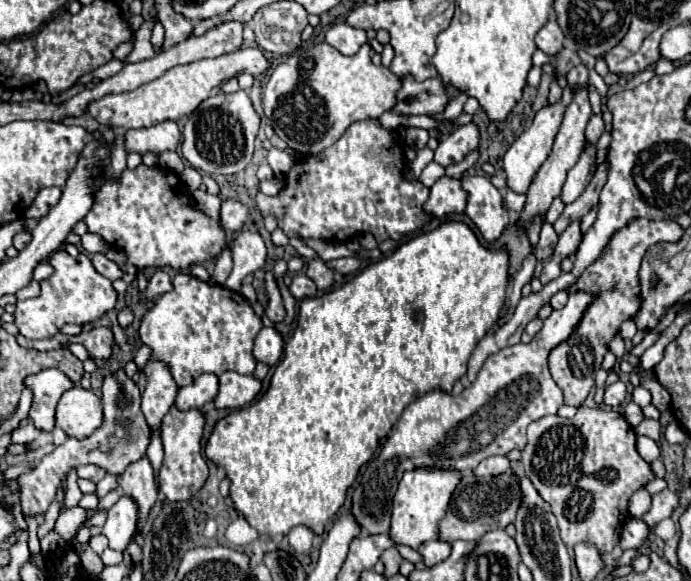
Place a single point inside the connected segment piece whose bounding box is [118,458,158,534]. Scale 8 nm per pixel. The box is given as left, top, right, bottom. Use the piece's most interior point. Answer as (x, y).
(138, 482)

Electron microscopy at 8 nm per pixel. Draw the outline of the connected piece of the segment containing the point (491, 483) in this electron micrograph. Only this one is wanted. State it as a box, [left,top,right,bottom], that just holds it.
[438,472,522,542]

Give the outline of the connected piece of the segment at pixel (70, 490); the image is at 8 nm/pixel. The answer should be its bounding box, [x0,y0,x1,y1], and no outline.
[64,470,82,510]

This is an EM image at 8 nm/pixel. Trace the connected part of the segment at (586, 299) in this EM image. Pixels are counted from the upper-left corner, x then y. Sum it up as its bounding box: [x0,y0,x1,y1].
[350,290,594,534]

